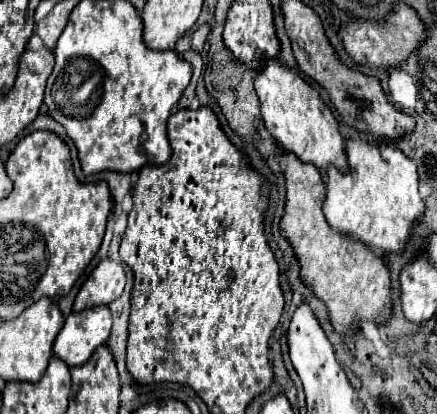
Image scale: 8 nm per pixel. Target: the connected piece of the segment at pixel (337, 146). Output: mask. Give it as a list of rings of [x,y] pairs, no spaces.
[[[281,59],[267,61],[267,65],[255,77],[255,89],[259,95],[265,127],[283,151],[323,171],[327,171],[327,167],[337,167],[339,171],[349,169],[345,141],[339,133],[333,113],[319,99],[319,93],[313,91],[295,71],[287,69]]]

